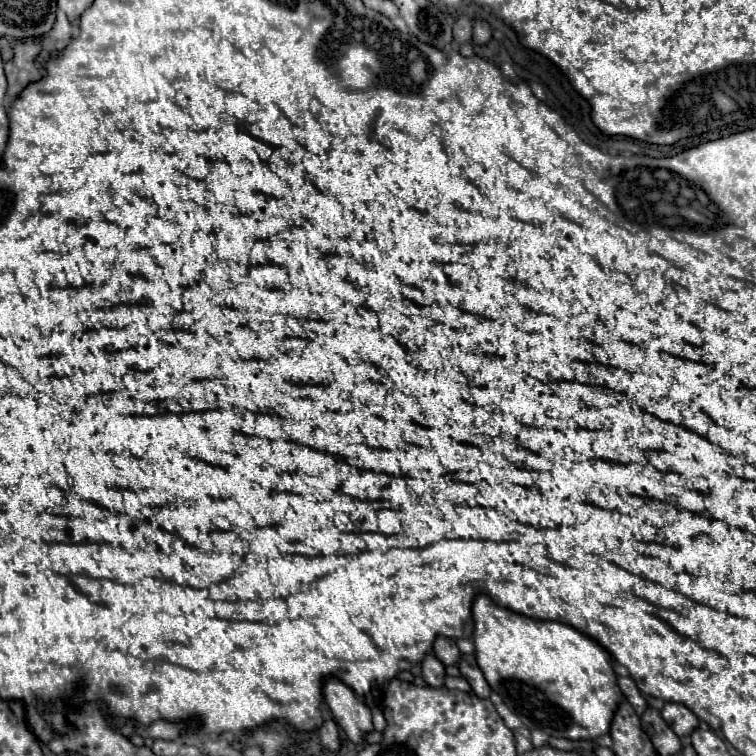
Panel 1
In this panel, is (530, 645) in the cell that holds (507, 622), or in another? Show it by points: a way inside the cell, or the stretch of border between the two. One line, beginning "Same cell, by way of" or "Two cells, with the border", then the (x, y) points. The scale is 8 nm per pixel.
Same cell, by way of (517, 634)

